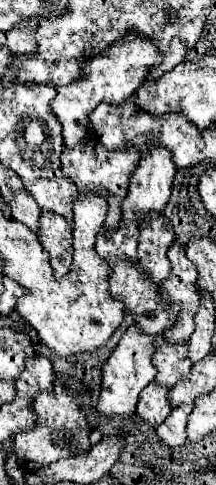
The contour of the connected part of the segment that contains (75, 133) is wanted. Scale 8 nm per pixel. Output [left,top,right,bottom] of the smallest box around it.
[51,36,161,148]

